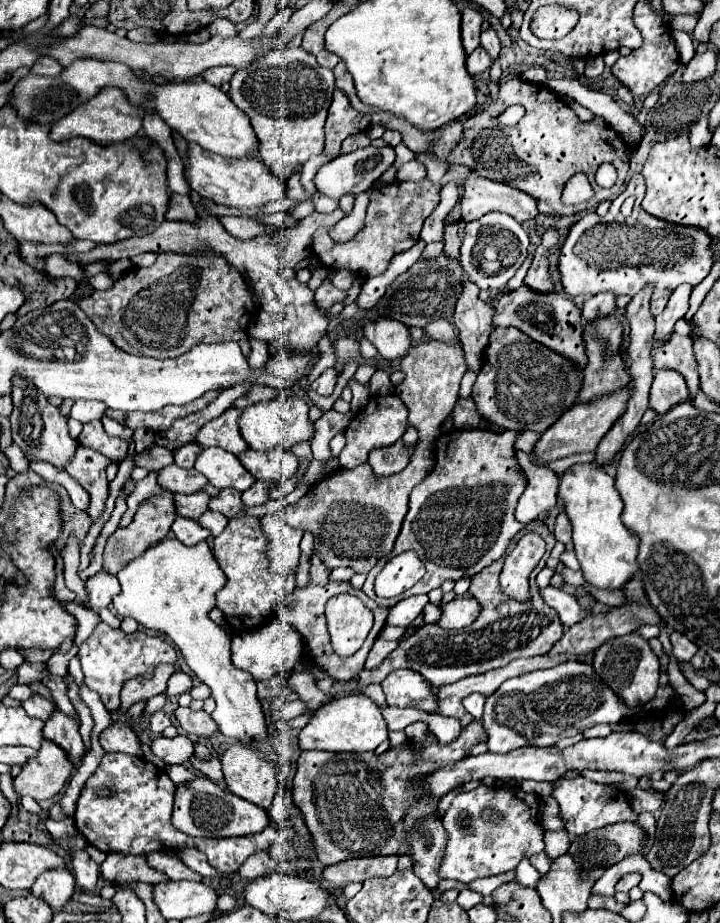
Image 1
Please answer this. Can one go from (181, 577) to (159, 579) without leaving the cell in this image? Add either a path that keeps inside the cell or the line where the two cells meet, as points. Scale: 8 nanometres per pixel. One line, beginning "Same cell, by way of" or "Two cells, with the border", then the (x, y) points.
Same cell, by way of (168, 568)

